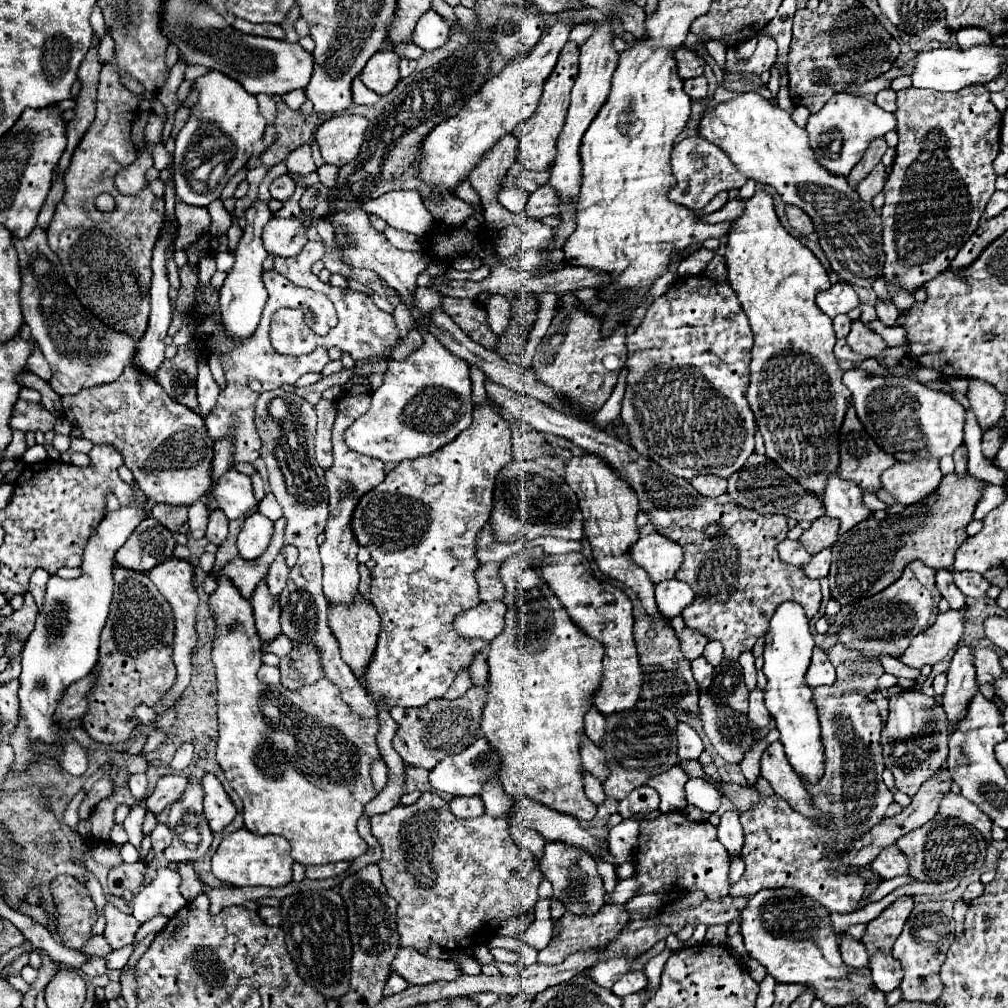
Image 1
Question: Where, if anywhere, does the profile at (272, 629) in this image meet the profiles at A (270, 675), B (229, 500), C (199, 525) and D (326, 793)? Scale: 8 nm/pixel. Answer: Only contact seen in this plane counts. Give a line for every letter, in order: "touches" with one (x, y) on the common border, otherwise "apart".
A: apart
B: apart
C: apart
D: touches (253, 622)

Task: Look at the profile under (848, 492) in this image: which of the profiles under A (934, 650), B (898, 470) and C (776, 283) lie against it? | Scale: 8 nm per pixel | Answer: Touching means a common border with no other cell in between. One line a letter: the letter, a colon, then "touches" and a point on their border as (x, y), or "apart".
A: apart
B: apart
C: touches (824, 482)

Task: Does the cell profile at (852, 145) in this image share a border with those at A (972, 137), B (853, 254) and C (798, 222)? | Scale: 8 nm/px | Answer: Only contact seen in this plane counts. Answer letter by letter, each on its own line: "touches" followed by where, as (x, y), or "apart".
A: touches (895, 120)
B: touches (817, 159)
C: apart

